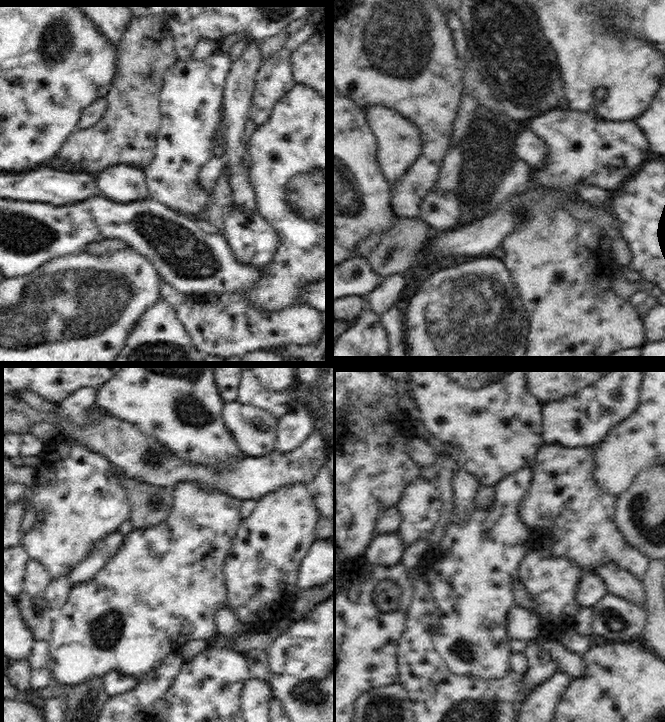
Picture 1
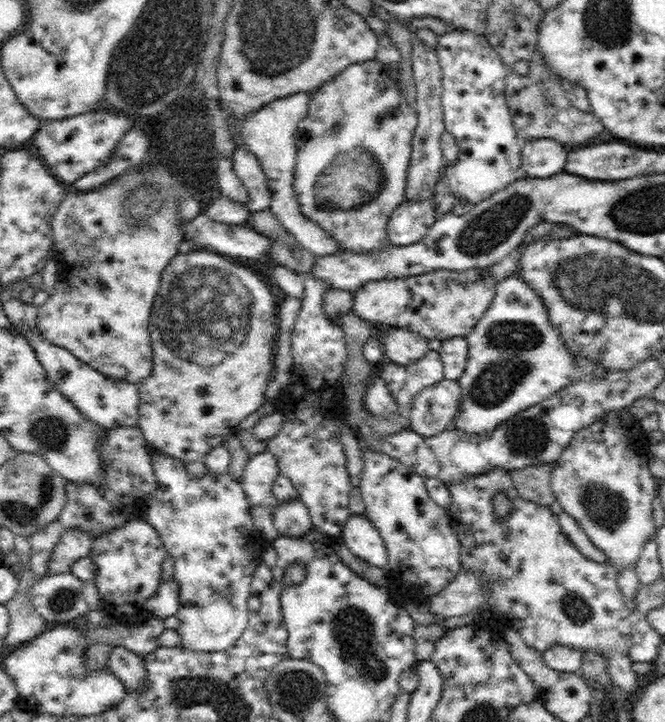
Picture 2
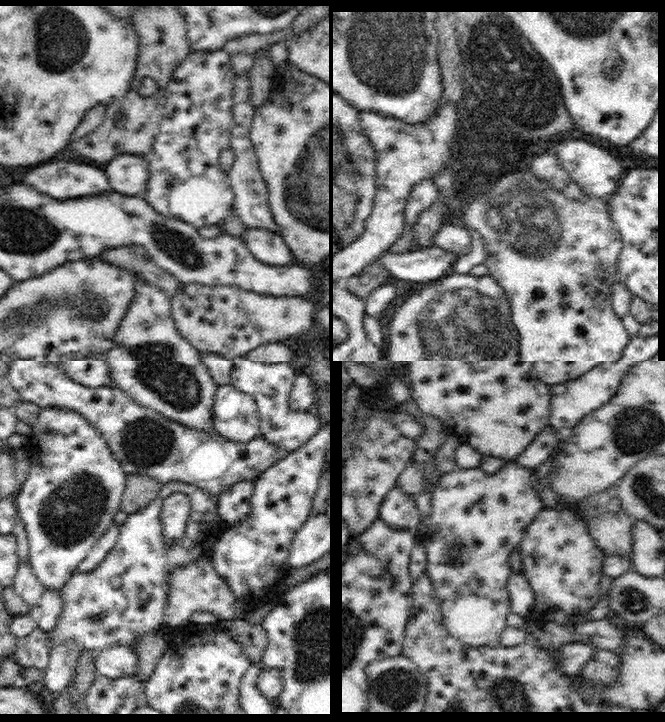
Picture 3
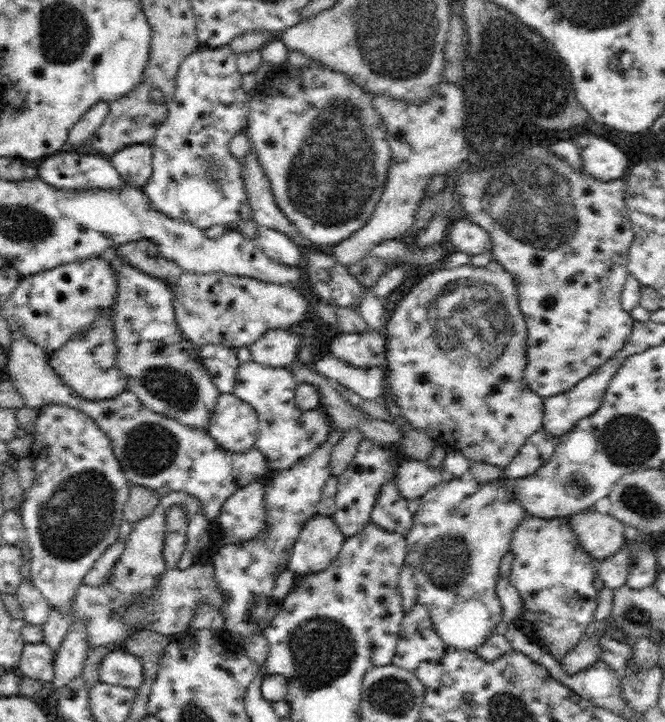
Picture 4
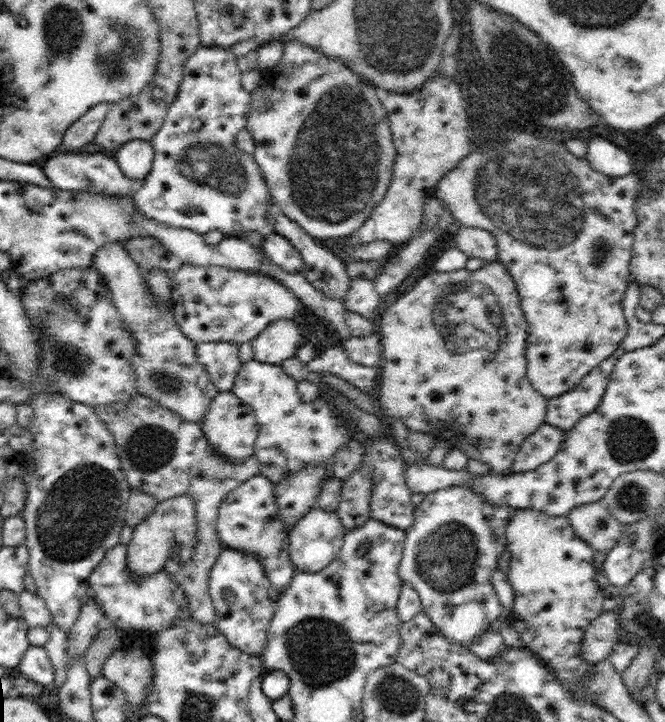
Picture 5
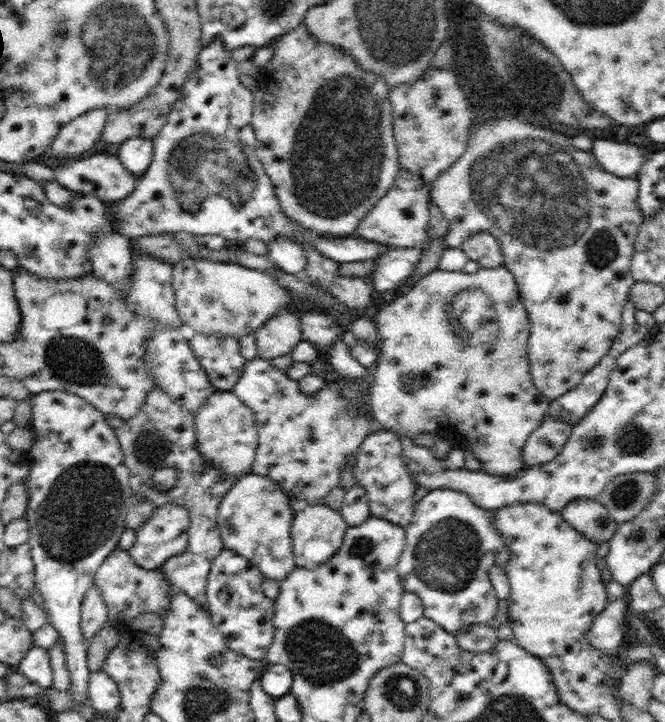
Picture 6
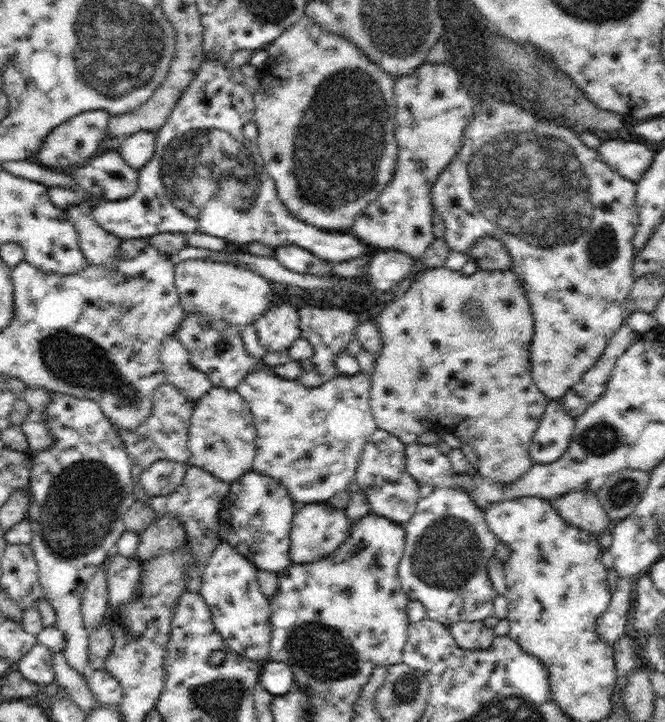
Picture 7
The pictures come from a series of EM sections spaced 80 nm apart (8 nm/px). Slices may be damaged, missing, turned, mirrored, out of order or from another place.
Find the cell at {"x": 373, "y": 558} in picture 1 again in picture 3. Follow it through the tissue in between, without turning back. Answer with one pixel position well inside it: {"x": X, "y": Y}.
{"x": 398, "y": 510}

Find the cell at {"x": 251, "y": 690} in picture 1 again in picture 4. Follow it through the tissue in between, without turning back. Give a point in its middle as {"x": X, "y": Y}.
{"x": 261, "y": 712}

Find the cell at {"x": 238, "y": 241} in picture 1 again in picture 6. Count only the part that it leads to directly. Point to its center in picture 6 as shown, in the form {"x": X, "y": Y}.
{"x": 285, "y": 253}

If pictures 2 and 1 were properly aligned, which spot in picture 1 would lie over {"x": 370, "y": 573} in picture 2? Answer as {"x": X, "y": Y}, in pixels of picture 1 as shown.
{"x": 313, "y": 592}

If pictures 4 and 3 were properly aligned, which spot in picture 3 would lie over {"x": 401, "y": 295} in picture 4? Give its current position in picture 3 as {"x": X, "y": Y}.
{"x": 393, "y": 306}

